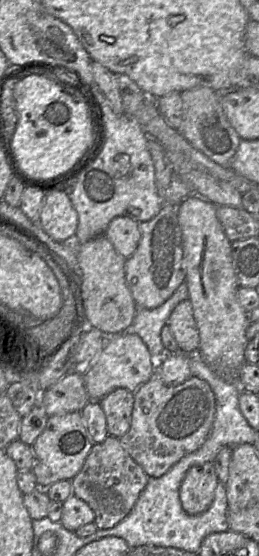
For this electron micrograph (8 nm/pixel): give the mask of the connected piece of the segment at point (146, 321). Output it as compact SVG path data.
M184 281L159 307L154 309L138 309L137 307L136 315L130 327L127 328L127 333L139 335L151 356L156 360L161 359L166 354L161 340L162 328L167 324L172 310L186 299L189 299L189 292Z

